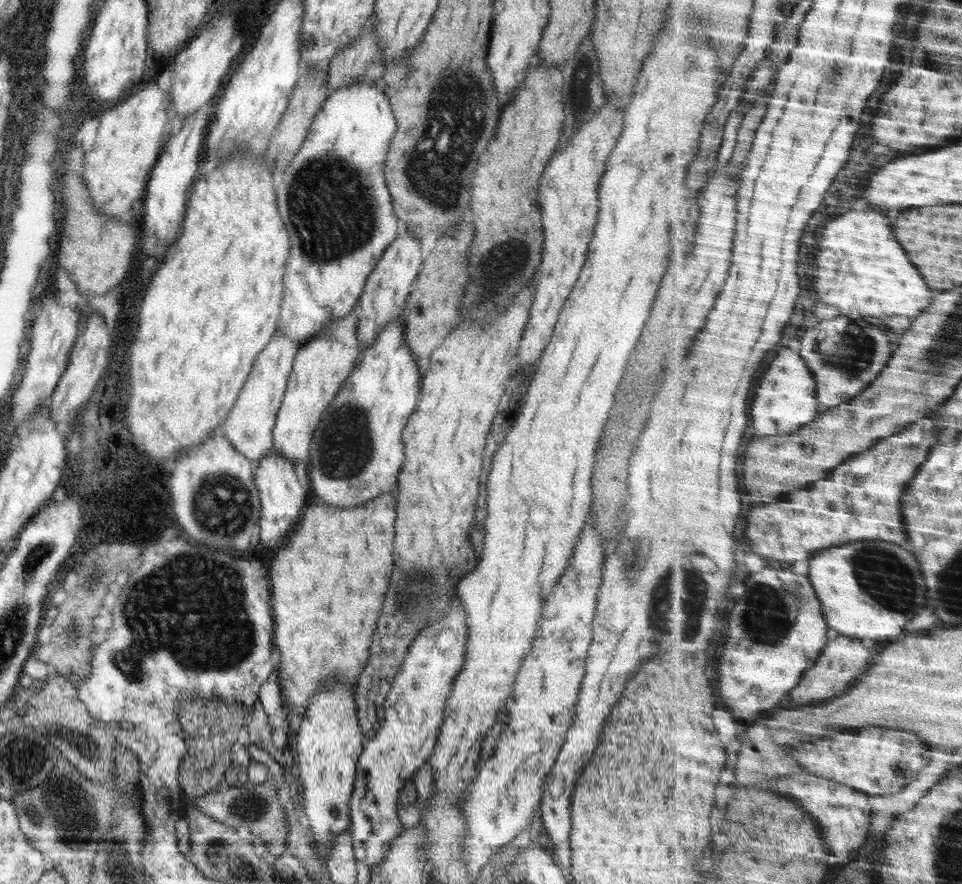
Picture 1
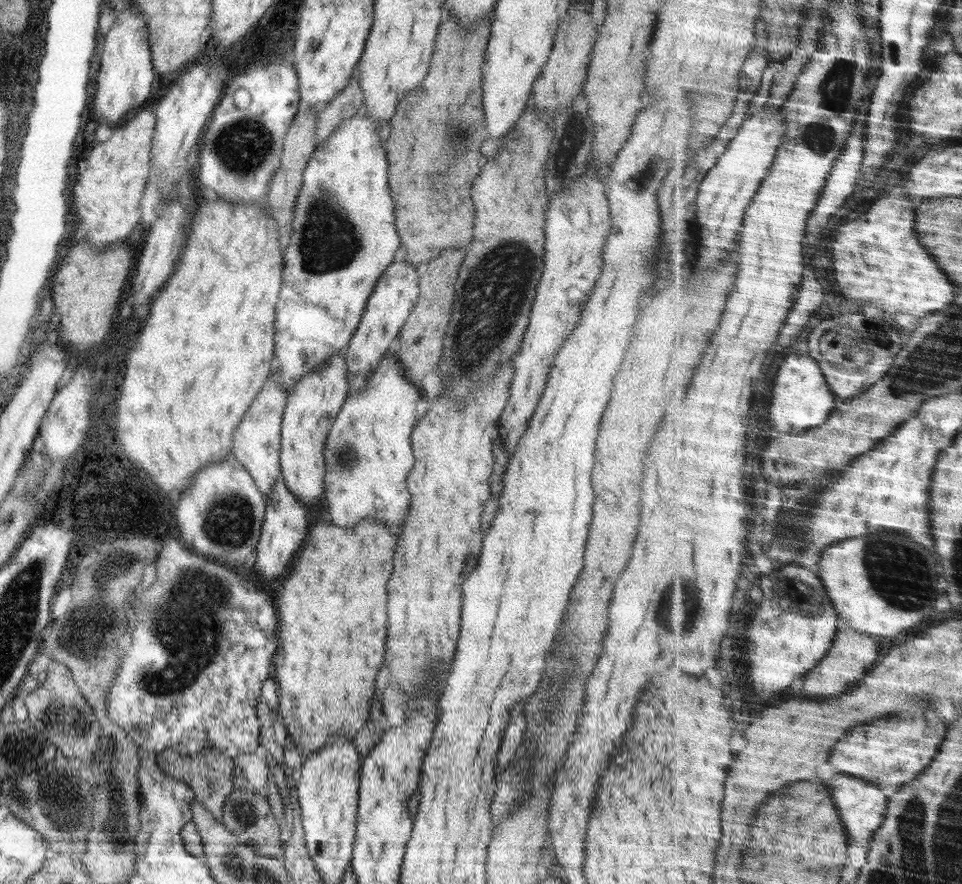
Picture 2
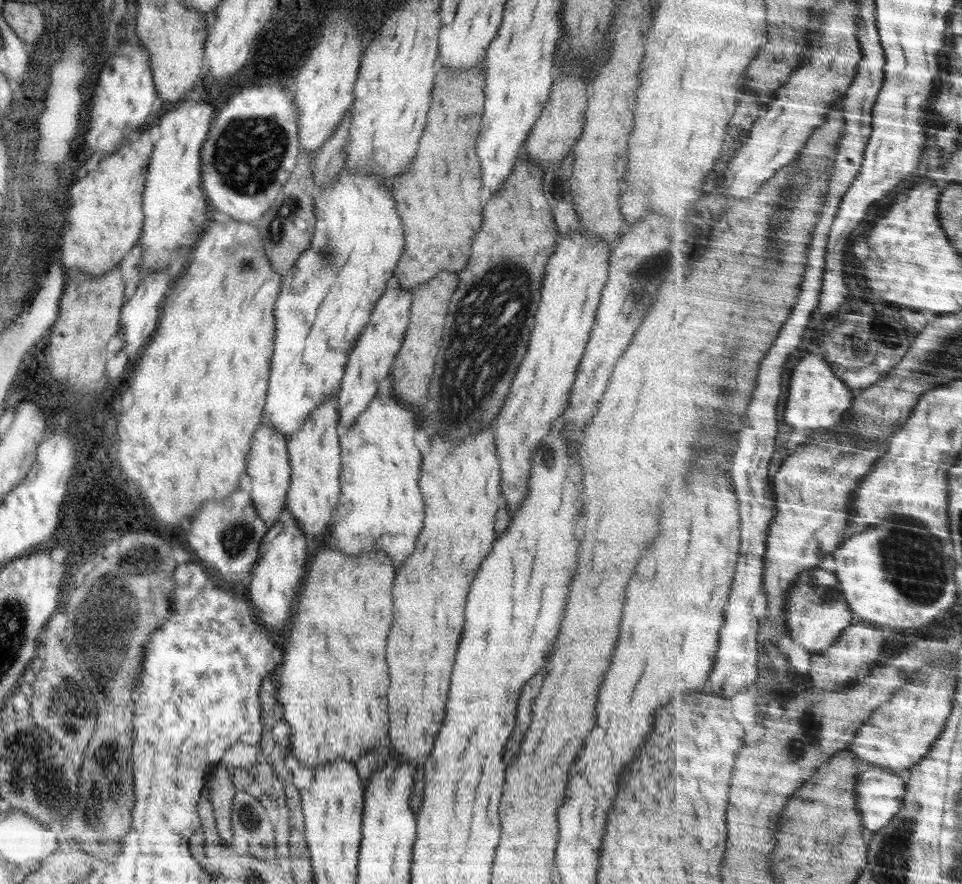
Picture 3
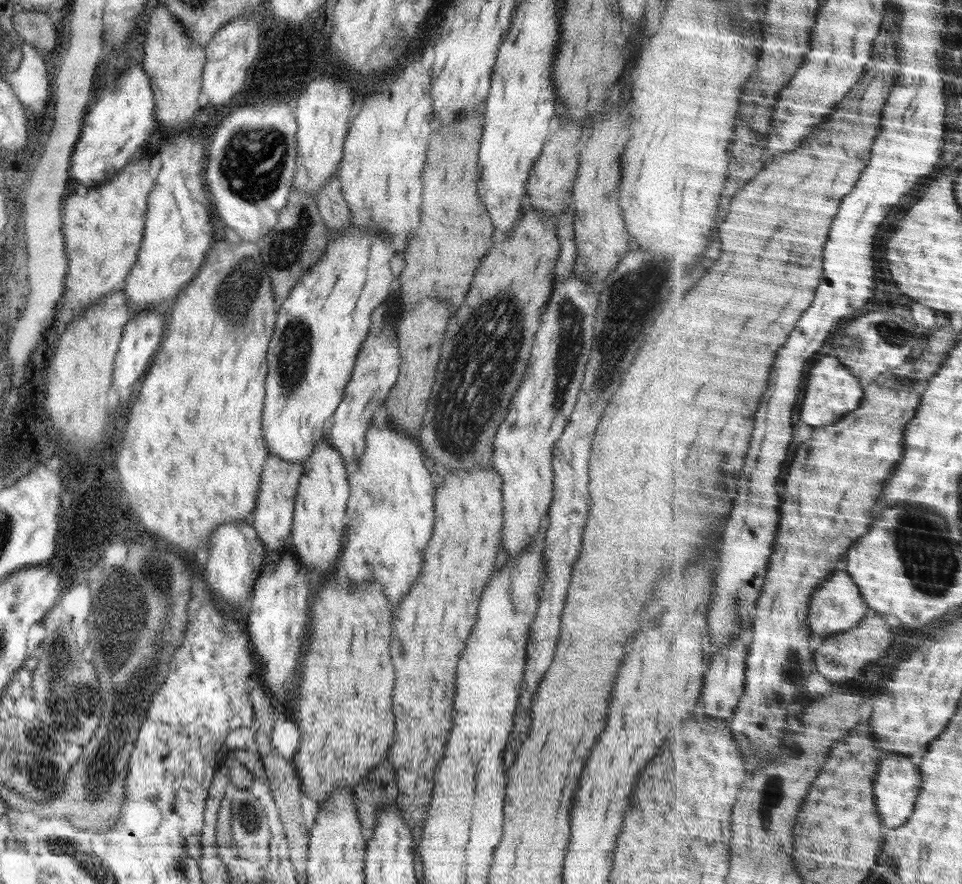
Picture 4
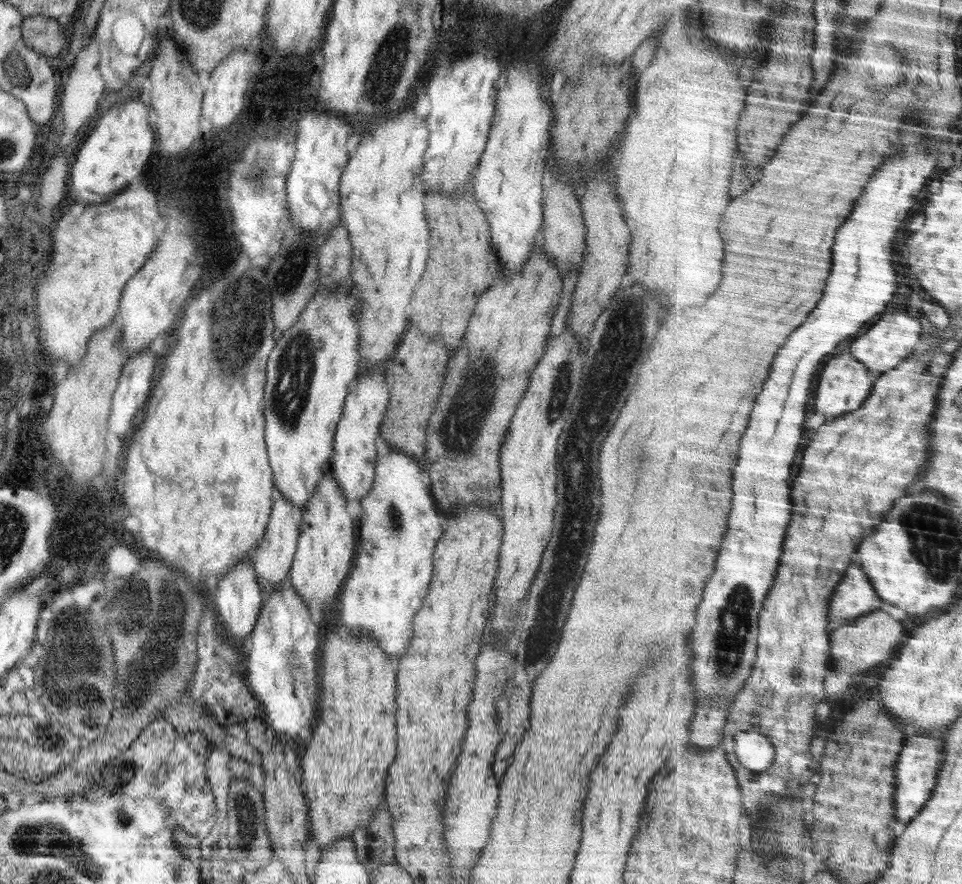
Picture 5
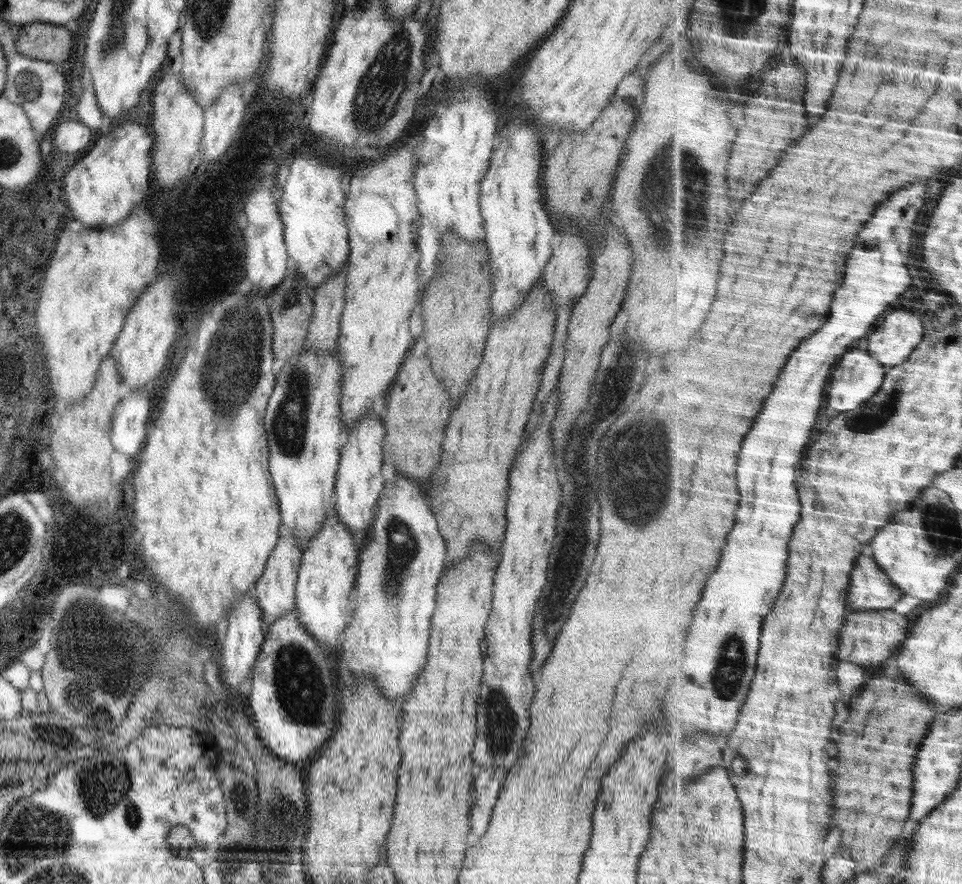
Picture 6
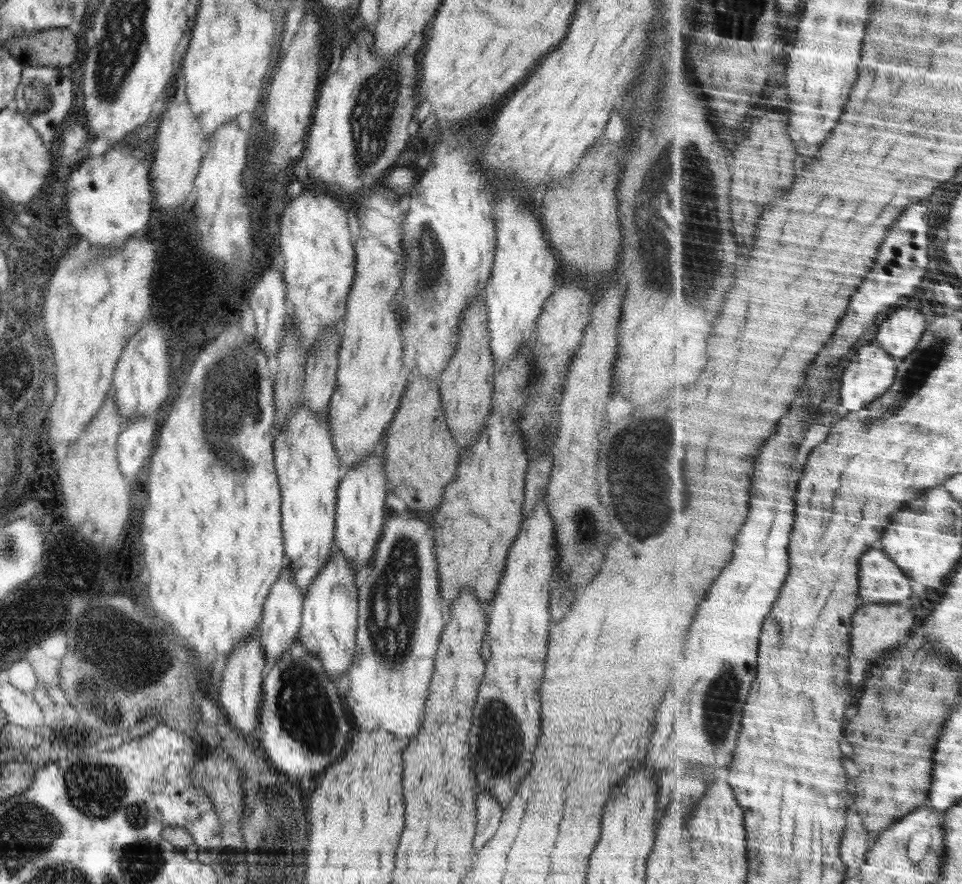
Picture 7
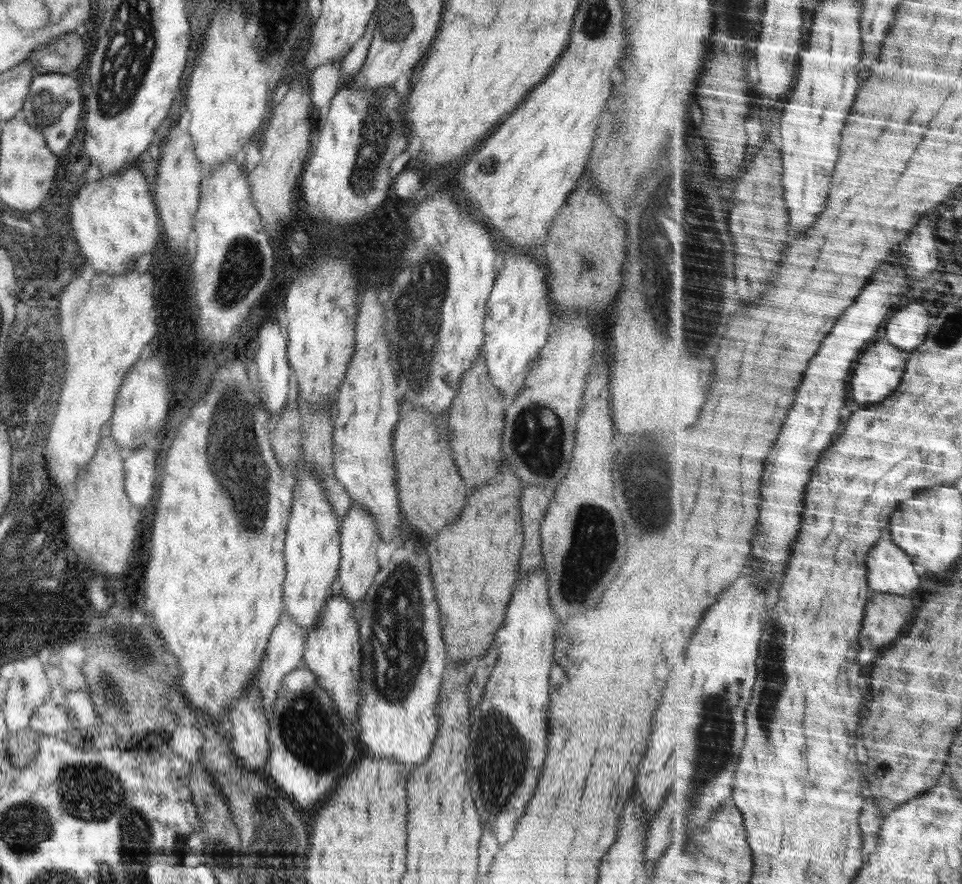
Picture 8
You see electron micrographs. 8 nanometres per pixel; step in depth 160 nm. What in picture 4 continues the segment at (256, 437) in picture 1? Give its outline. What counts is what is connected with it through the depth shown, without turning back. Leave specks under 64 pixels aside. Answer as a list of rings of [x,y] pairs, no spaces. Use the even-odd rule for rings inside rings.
[[[268,454],[266,458],[261,479],[259,480],[255,509],[253,515],[246,520],[250,526],[255,528],[258,538],[265,546],[268,555],[291,550],[290,536],[295,498],[297,497],[299,478],[303,473],[302,465],[284,462],[284,460],[274,457],[274,455]]]

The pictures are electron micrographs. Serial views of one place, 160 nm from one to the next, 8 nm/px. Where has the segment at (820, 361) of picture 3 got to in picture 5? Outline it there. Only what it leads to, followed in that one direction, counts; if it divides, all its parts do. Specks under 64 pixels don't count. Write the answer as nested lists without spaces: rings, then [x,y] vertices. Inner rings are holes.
[[[842,354],[840,358],[832,358],[825,366],[819,381],[817,399],[815,400],[815,410],[825,415],[826,422],[838,420],[840,416],[848,412],[860,410],[865,402],[873,394],[874,380],[870,376],[863,362],[860,362],[853,354]]]

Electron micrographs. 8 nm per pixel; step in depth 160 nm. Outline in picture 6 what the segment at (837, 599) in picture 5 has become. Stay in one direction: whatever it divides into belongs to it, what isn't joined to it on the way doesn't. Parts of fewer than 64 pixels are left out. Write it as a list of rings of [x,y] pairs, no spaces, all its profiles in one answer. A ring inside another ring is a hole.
[[[860,558],[850,586],[849,614],[893,609],[904,596],[893,578],[882,572],[874,558]]]

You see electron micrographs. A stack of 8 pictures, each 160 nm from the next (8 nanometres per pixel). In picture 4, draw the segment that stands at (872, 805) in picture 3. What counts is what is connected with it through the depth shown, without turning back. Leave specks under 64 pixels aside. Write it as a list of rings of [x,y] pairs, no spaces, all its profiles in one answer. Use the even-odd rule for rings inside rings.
[[[890,756],[882,762],[882,770],[878,774],[878,808],[884,822],[885,828],[900,828],[908,822],[908,818],[914,814],[916,800],[920,796],[922,788],[922,771],[910,760],[910,756]]]

